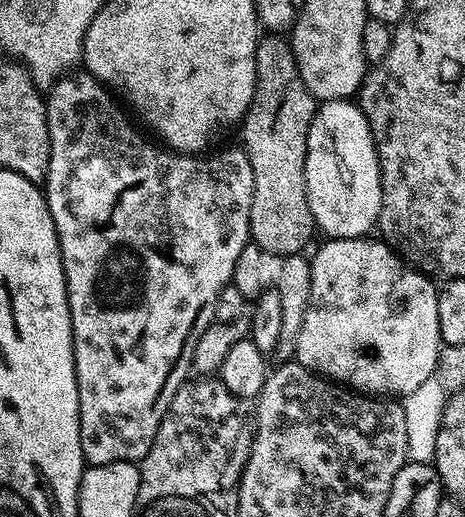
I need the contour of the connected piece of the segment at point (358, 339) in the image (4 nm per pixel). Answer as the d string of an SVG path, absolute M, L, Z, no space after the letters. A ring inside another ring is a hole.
M369 235L329 239L324 242L326 245L318 247L317 254L312 254L311 299L303 315L295 361L304 369L362 395L404 399L437 372L443 344L439 335L439 289L421 270L402 261L384 240L373 239Z

